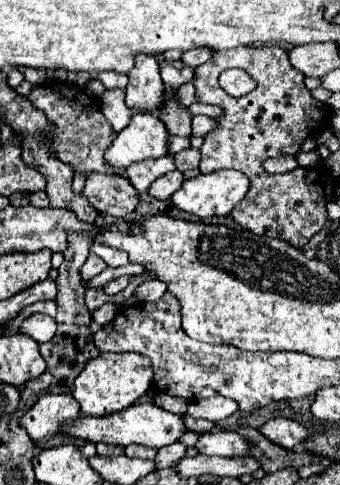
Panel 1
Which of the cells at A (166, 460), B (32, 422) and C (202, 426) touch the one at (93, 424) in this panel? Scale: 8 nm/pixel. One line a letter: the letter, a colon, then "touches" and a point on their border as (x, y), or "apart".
A: touches (167, 444)
B: touches (68, 420)
C: touches (183, 424)

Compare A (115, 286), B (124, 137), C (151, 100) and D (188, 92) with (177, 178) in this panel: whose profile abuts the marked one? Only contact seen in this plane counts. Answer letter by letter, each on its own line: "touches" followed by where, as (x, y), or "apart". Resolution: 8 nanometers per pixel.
A: apart
B: apart
C: apart
D: apart

